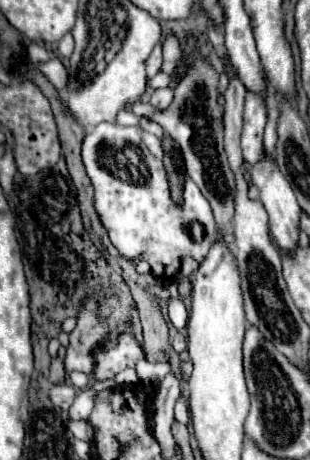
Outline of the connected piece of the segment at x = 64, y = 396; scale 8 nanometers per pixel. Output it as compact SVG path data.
M64 383L64 385L54 385L52 391L50 391L52 403L54 403L56 407L60 407L62 411L68 411L68 409L70 409L74 397L76 397L74 387L72 387L72 385L66 385L66 383Z

